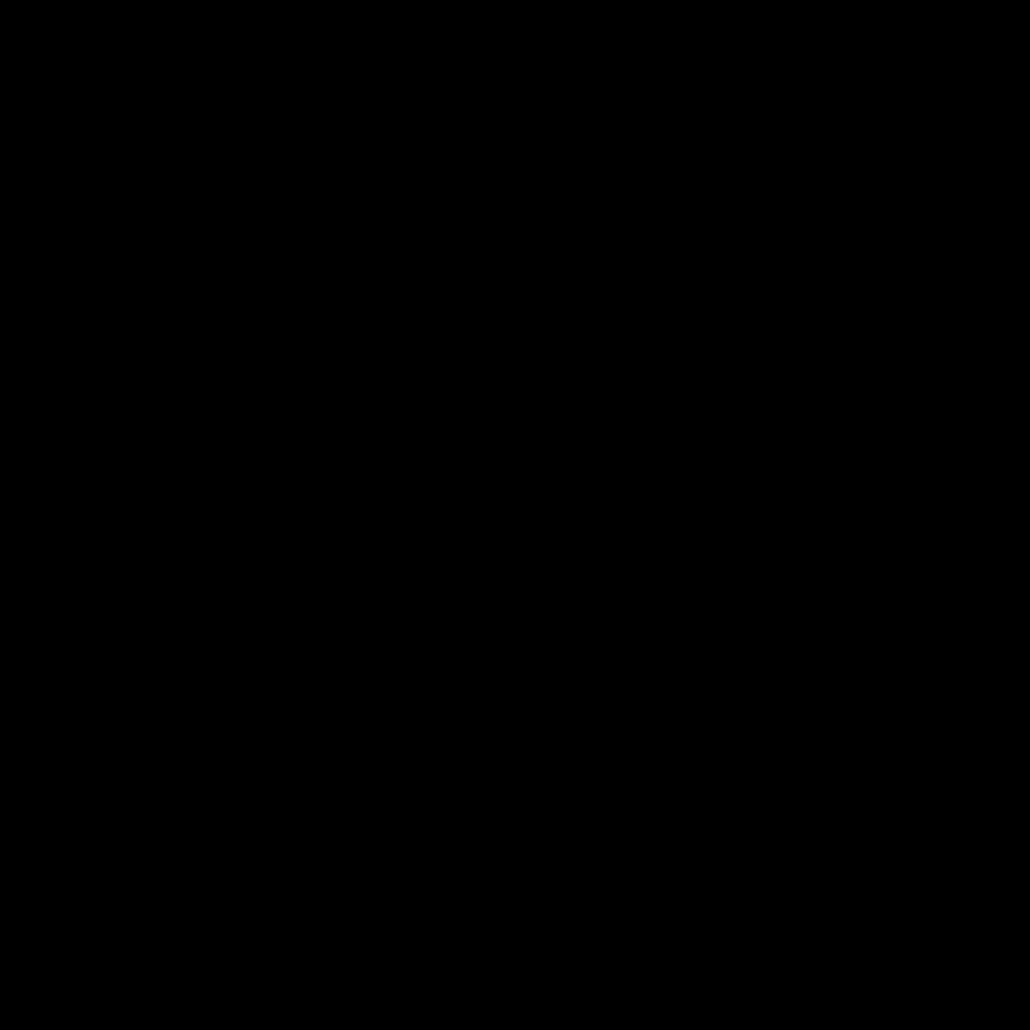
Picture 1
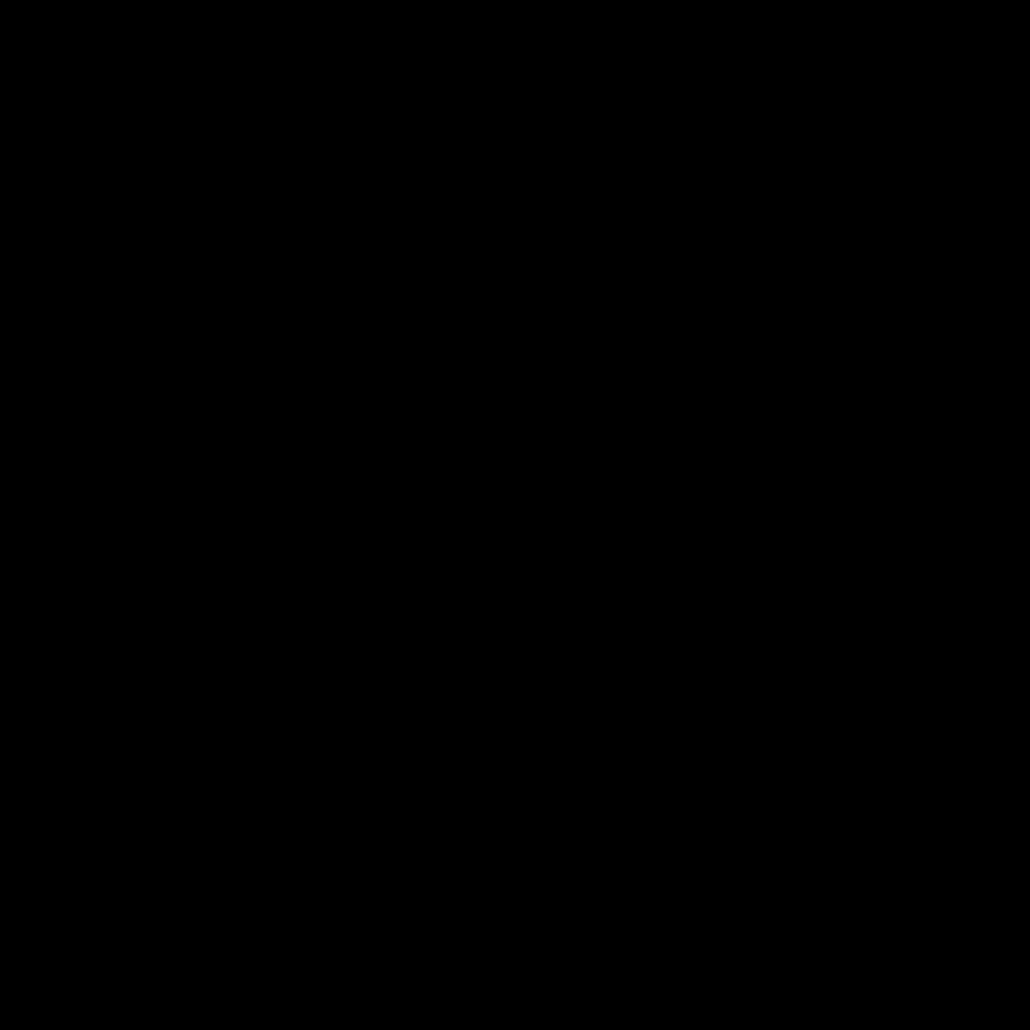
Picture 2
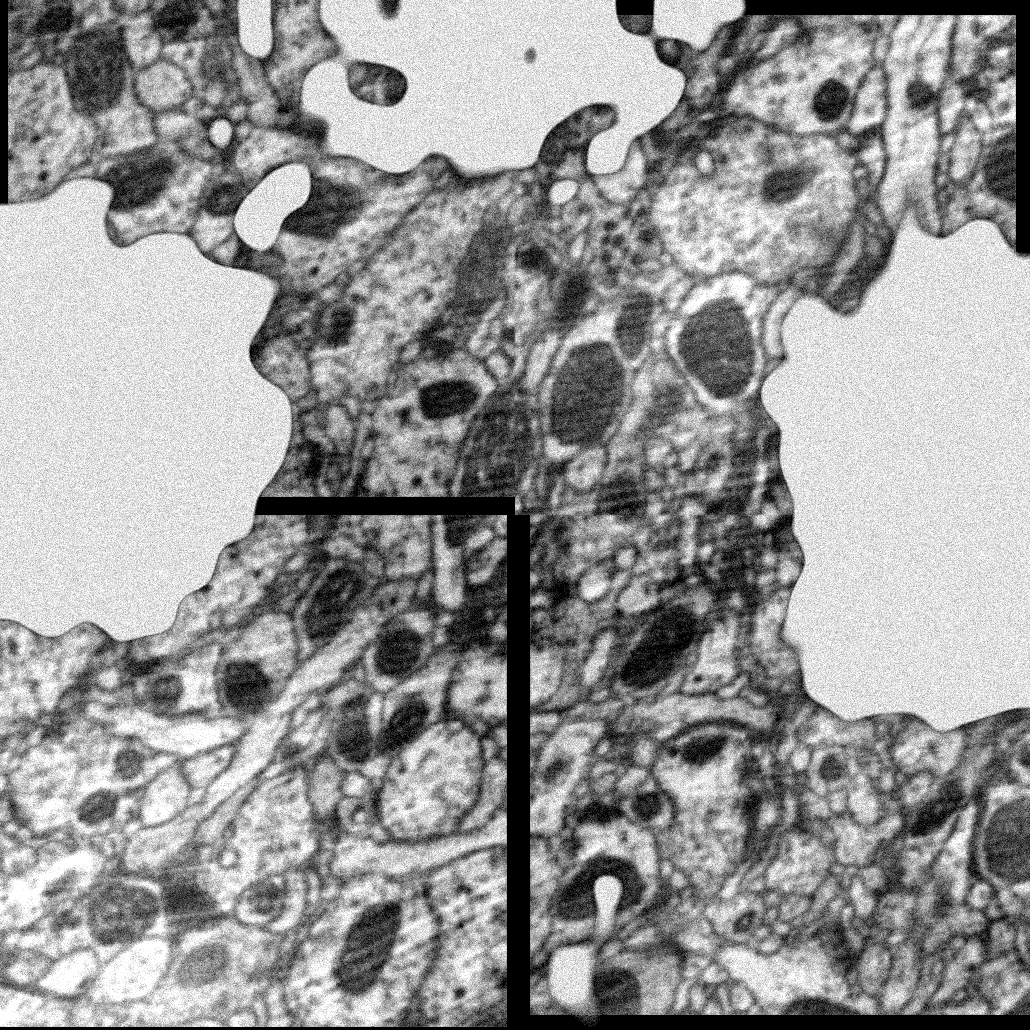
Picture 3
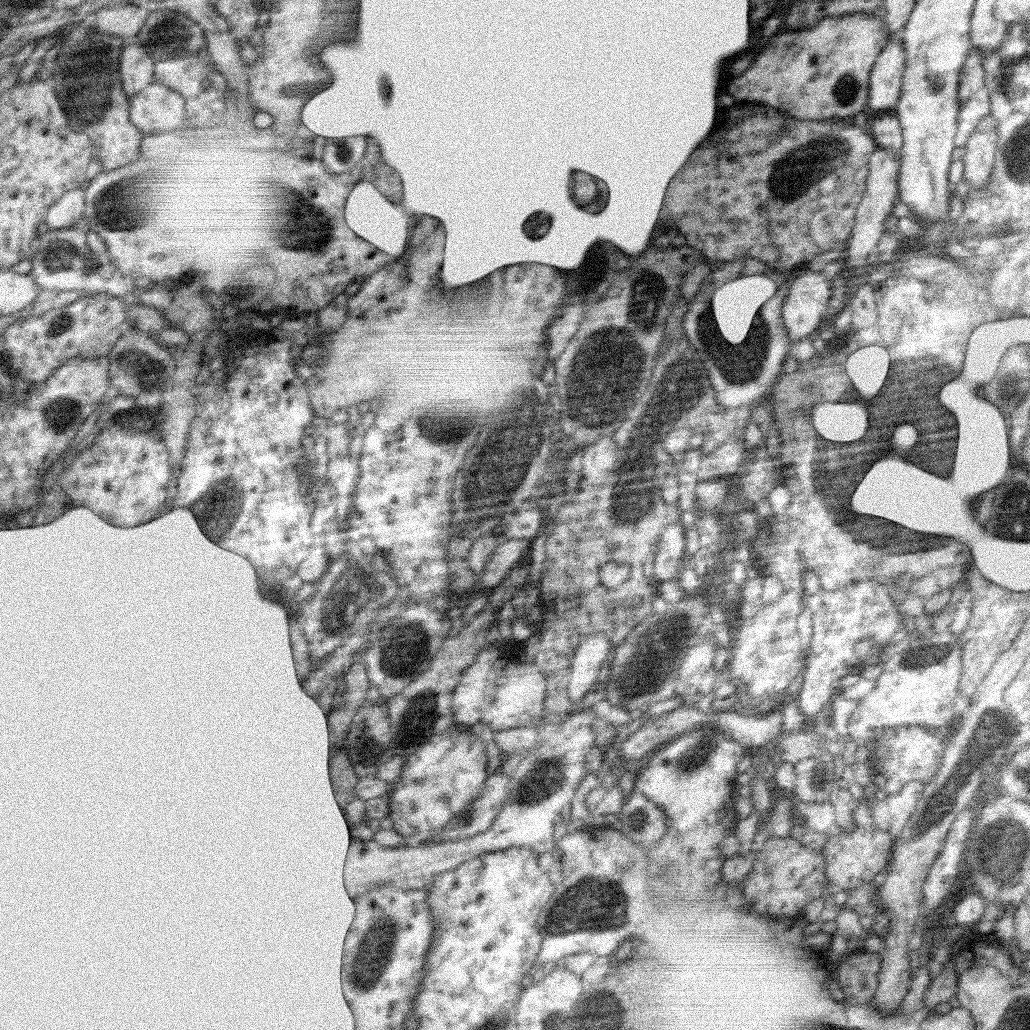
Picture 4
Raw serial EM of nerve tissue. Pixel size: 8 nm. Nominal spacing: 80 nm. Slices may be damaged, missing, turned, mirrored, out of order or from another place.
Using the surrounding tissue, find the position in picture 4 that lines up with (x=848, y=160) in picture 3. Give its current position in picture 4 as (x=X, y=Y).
(x=863, y=145)

